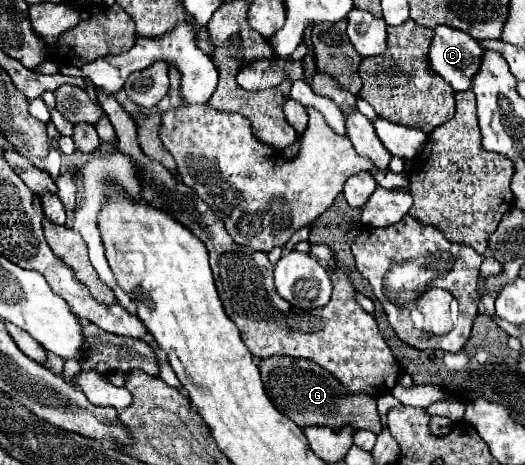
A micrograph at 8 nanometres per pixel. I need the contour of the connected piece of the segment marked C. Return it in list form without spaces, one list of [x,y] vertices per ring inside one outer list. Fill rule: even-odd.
[[[438,25],[430,43],[428,61],[434,73],[438,73],[454,91],[470,89],[472,75],[480,67],[482,47],[464,31],[456,31],[448,25]]]

